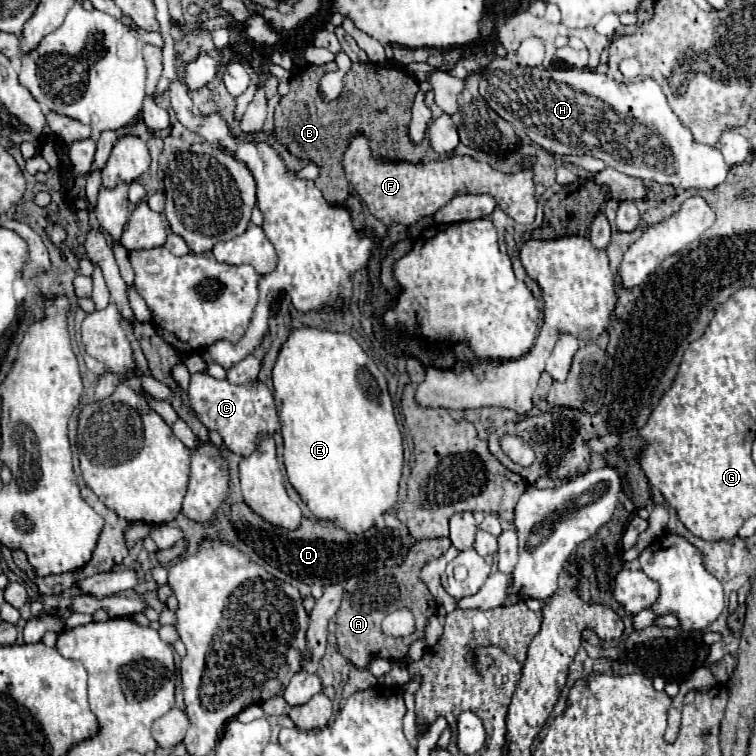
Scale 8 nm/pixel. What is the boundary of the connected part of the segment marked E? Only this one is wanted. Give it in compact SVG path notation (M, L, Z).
M300 327L292 329L284 341L272 369L272 379L284 437L284 465L292 487L318 519L334 521L350 533L370 529L376 517L396 507L404 463L402 435L382 371L352 335Z

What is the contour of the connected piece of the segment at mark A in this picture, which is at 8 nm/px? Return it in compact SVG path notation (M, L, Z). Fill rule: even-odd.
M424 539L416 541L414 547L408 553L408 559L390 569L378 569L374 575L368 577L352 577L346 583L346 591L342 597L342 605L336 613L336 639L338 639L338 649L344 655L346 661L350 661L358 669L368 669L372 659L392 659L392 661L406 661L408 647L424 637L424 627L428 619L436 613L436 601L428 587L418 579L418 569L428 563L434 557L444 555L450 549L450 539ZM396 607L410 607L410 611L416 617L416 631L406 637L406 639L394 639L386 637L380 629L382 613L386 609L396 609Z

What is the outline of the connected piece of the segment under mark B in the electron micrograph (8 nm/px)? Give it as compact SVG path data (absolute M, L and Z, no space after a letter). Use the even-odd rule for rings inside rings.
M326 63L320 67L308 65L290 79L290 91L280 99L274 113L274 133L294 155L310 159L320 167L320 177L316 179L318 189L322 189L328 203L340 205L340 193L346 193L342 153L348 147L348 139L358 129L362 129L366 137L374 135L374 151L382 161L418 163L428 149L428 139L418 145L410 143L410 109L420 87L404 71L388 65L352 63L352 69L344 77L342 95L332 103L322 103L318 95L318 81L328 71L336 71L336 63Z

